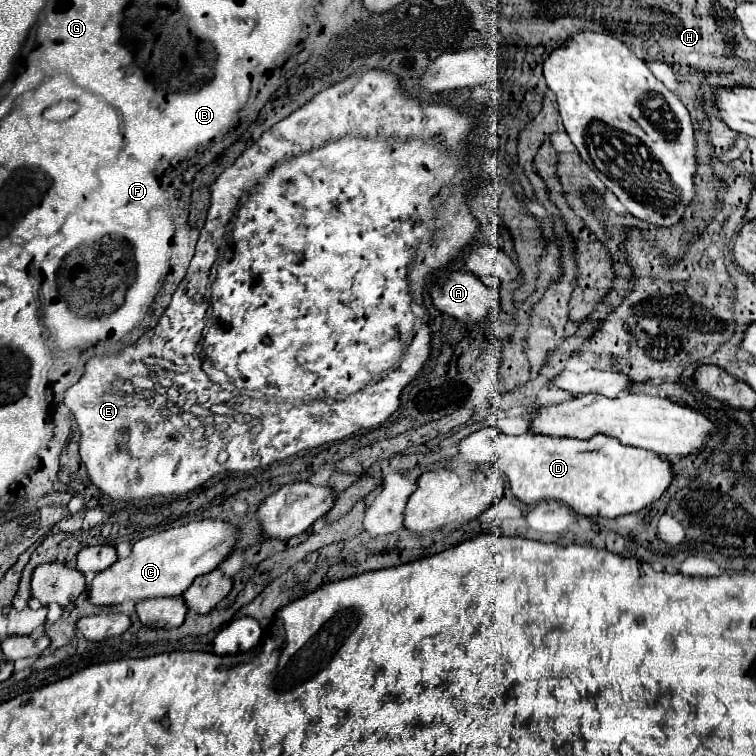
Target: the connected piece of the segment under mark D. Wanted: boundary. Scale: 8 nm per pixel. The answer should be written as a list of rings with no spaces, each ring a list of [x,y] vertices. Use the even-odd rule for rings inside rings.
[[[482,428],[458,442],[458,452],[474,464],[490,464],[508,478],[512,494],[524,504],[560,500],[580,516],[616,518],[640,512],[670,486],[672,468],[654,452],[624,446],[608,436],[590,440],[550,438],[536,434],[506,436],[498,428]]]

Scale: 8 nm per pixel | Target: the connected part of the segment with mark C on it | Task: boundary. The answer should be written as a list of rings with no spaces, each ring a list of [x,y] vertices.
[[[200,520],[186,526],[168,528],[132,546],[128,558],[116,560],[110,568],[98,572],[88,588],[88,600],[96,606],[118,606],[126,600],[180,596],[196,576],[212,572],[230,554],[238,532],[220,520]]]

